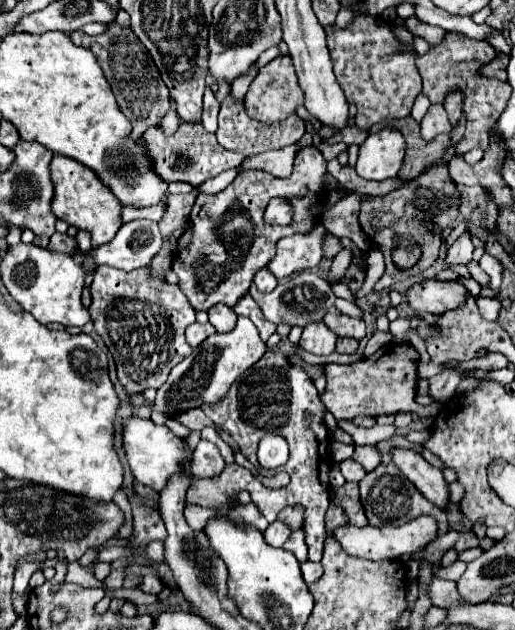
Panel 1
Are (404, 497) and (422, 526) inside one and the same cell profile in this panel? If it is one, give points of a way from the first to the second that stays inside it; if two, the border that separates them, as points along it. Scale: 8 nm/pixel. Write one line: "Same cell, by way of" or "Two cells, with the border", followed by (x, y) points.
Two cells, with the border (368, 524), (375, 527), (401, 526), (417, 519), (417, 517), (429, 516), (437, 524), (436, 539)

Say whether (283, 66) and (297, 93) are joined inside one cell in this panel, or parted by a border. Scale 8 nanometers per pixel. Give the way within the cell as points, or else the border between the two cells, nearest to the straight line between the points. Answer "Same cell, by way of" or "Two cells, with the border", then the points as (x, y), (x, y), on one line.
Same cell, by way of (292, 80)

